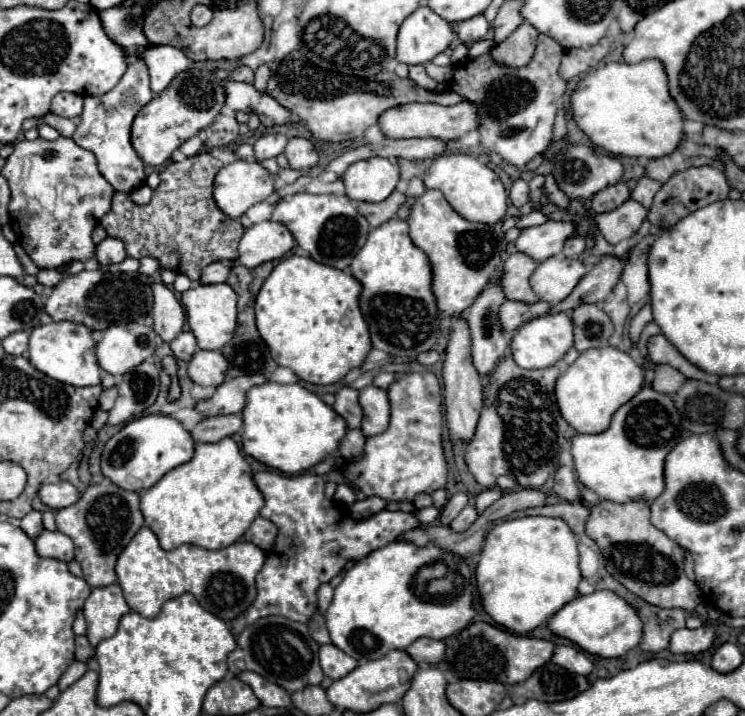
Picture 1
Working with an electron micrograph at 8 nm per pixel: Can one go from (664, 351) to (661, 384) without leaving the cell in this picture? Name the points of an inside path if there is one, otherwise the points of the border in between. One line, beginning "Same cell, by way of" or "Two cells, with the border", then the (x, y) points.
Two cells, with the border (656, 365), (672, 366), (673, 368), (676, 368), (676, 371), (682, 372), (688, 379)

